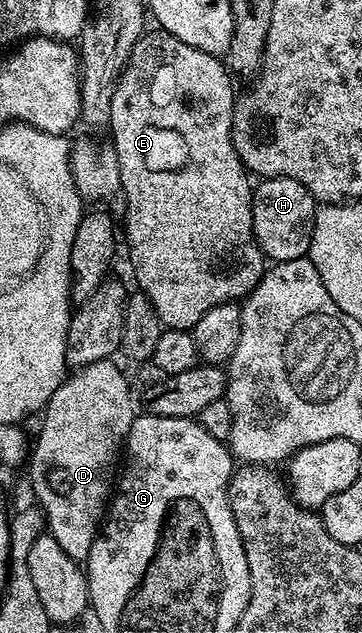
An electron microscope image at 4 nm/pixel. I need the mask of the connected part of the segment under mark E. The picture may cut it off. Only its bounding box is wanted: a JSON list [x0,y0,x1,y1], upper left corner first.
[109,30,265,329]

